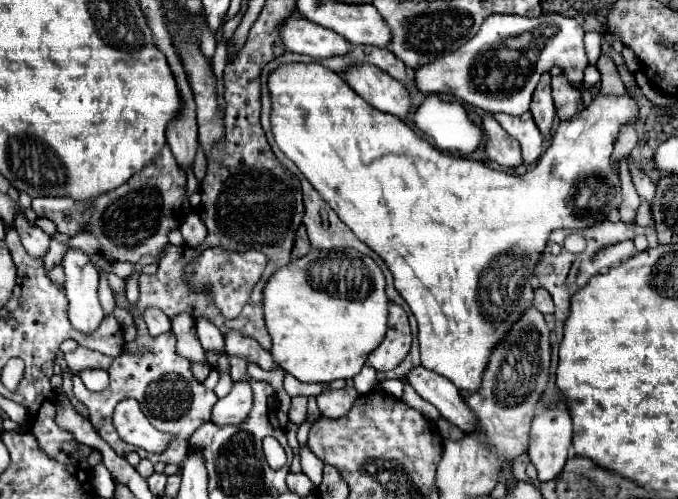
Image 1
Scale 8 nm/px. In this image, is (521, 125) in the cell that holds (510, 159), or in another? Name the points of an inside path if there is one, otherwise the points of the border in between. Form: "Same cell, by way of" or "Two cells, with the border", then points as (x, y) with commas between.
Two cells, with the border (494, 115), (501, 128), (520, 143), (524, 162)

